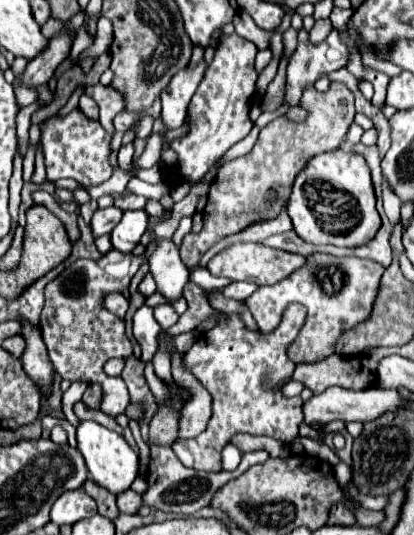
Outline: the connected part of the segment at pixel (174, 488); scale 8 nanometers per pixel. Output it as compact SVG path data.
M152 446L150 448L150 466L148 466L148 492L142 496L144 504L148 504L150 508L162 510L162 512L176 512L176 514L194 514L204 506L210 506L210 500L214 496L214 492L218 492L228 480L240 476L242 472L246 472L250 466L266 462L268 460L268 452L266 450L258 450L258 452L246 452L242 454L242 462L234 472L198 472L192 468L184 468L184 464L180 464L180 460L176 458L176 454L172 452L172 446Z

